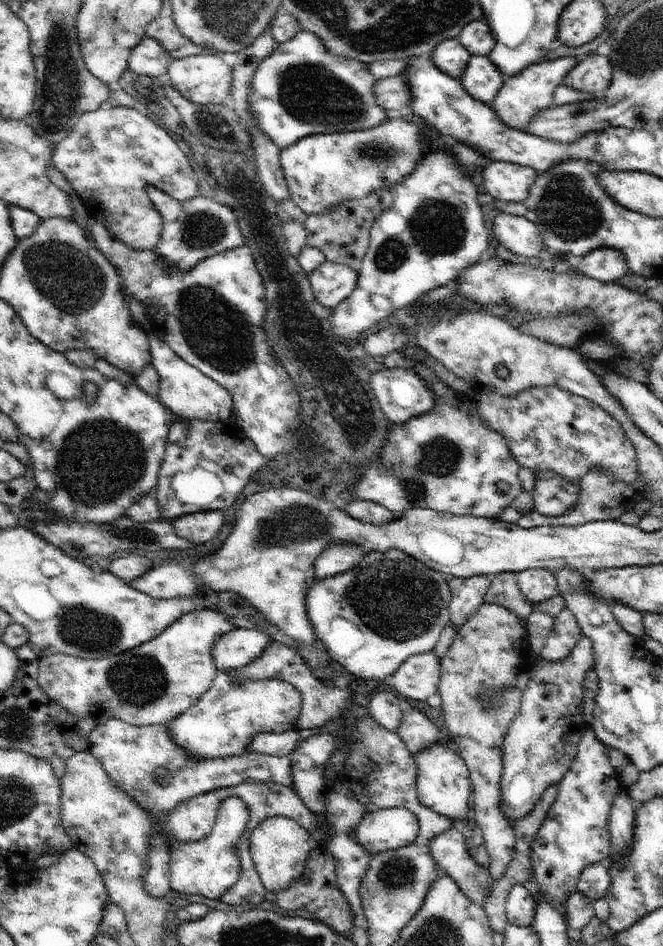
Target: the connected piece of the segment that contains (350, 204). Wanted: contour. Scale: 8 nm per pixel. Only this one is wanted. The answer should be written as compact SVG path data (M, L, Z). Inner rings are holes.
M390 186L390 188L374 190L372 194L368 194L364 198L346 200L346 202L334 206L334 210L330 210L330 212L307 215L304 224L294 222L294 220L283 222L282 234L288 242L290 256L296 258L304 245L308 245L321 250L326 261L332 262L332 264L344 264L344 266L350 266L354 272L360 272L369 247L369 232L372 224L378 216L394 204L395 198L396 192Z

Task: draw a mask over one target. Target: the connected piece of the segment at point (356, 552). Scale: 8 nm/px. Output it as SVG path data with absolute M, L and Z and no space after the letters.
M328 544L328 548L316 560L316 580L334 578L354 570L364 560L366 553L356 544Z

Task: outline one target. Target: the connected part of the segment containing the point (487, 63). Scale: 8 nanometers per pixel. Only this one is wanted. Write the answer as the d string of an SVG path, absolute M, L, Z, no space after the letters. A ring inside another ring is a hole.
M472 55L460 80L470 96L487 105L492 104L504 81L502 72L484 55Z

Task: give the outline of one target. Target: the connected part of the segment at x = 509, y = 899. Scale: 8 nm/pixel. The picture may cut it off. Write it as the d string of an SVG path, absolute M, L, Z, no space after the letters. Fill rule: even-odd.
M514 885L505 900L505 910L510 925L532 927L536 916L536 898L533 891L528 891L524 885Z

